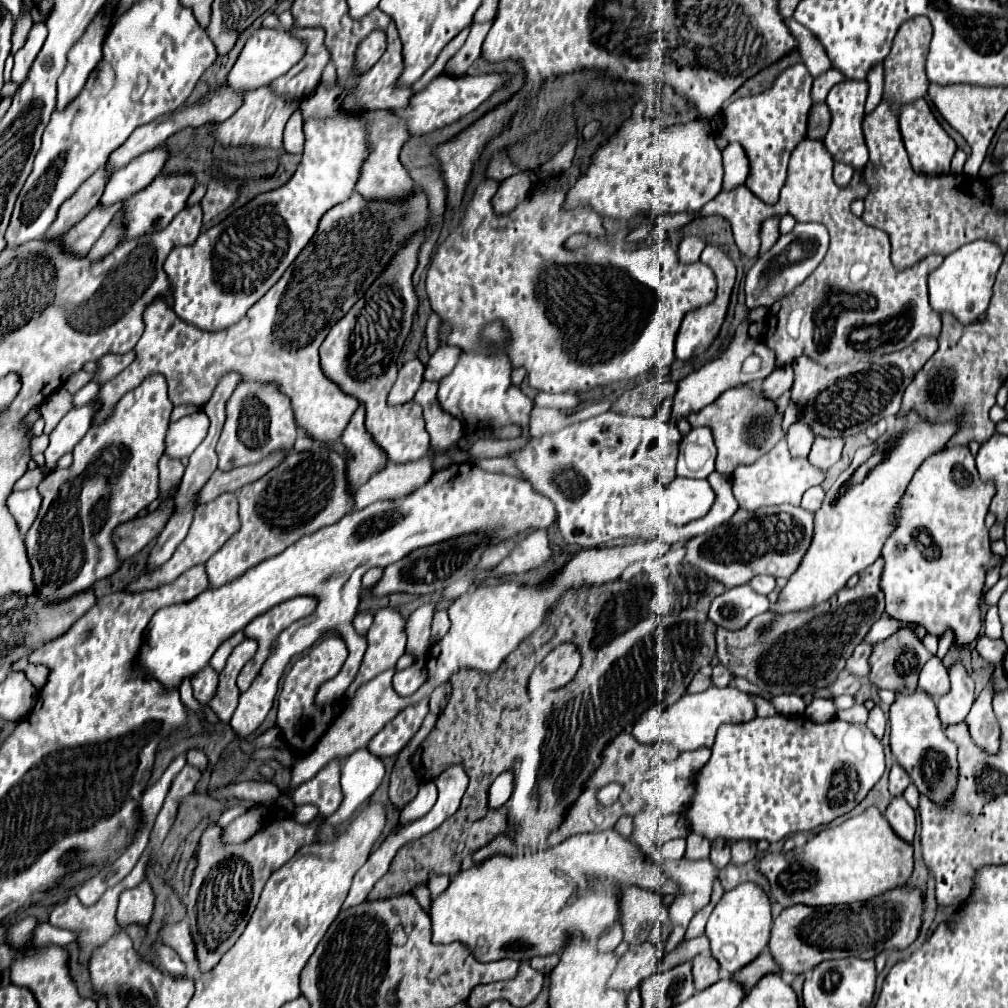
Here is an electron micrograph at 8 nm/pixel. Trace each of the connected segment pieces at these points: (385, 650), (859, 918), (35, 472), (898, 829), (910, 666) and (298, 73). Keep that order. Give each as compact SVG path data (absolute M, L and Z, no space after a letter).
M385 607L375 613L375 621L367 633L367 653L363 657L361 669L353 681L353 685L347 689L347 697L351 699L355 689L363 685L365 681L373 679L375 675L383 673L389 667L395 667L397 659L405 653L405 619L399 611L393 607Z
M897 887L863 903L835 905L811 909L807 905L791 905L773 921L769 951L785 973L805 973L821 961L859 957L873 959L881 951L903 951L919 935L923 923L921 889Z
M35 467L35 469L29 469L15 485L15 489L27 489L27 487L37 487L41 483L41 479L45 477L45 467Z
M895 797L885 813L891 829L901 837L903 841L911 843L915 835L915 811L909 807L909 803L903 797Z
M903 629L903 631L895 633L893 637L889 637L887 641L881 641L873 647L873 653L869 659L869 663L871 663L869 679L879 689L889 689L889 691L897 691L897 693L913 693L917 689L919 671L931 657L933 655L923 647L923 643L909 629Z
M319 27L297 29L295 35L307 43L307 53L305 53L303 61L297 63L297 67L293 67L287 75L273 81L271 87L277 93L287 93L295 99L305 99L321 81L321 73L331 57L329 57L329 51L325 49L325 43L323 43L325 41L323 29L319 29Z

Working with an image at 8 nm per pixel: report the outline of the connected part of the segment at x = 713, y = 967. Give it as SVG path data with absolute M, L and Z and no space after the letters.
M711 955L693 957L693 985L697 991L711 987L717 979L721 979L721 971L717 969L717 961Z

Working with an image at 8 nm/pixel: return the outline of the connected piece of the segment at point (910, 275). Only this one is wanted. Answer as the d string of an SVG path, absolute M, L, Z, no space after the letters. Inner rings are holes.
M805 139L797 145L797 149L793 151L793 157L789 161L788 176L784 187L781 190L781 197L776 205L765 205L761 199L757 199L745 185L743 187L737 187L733 191L721 191L713 201L709 201L701 211L697 213L681 213L681 215L665 215L657 221L663 221L665 229L667 231L677 231L681 227L685 227L687 223L691 223L693 219L697 217L707 217L707 215L721 215L725 219L731 221L731 227L733 227L733 235L735 235L735 243L739 247L739 251L745 255L745 247L751 247L751 245L745 245L745 237L753 237L753 249L759 247L759 233L761 233L761 223L767 219L767 217L782 217L784 215L793 215L797 223L823 223L831 235L831 245L829 245L829 251L825 255L825 259L819 263L819 267L805 279L803 285L797 285L793 289L791 295L783 297L781 299L781 309L777 313L777 329L775 329L775 335L773 335L773 341L769 345L769 349L773 349L777 353L777 367L783 367L783 365L789 365L793 363L797 357L801 355L807 355L807 357L813 357L817 363L821 365L839 365L839 363L849 363L849 361L859 361L861 357L881 357L881 355L887 355L891 351L901 351L905 347L909 347L917 337L923 337L923 335L931 335L931 337L937 337L939 331L941 331L941 315L931 307L929 309L929 295L927 295L927 277L931 271L935 271L941 263L943 263L943 257L941 255L929 255L927 259L915 263L913 267L909 269L895 269L891 259L889 259L889 237L885 233L881 233L879 229L863 223L859 217L855 217L851 213L851 203L855 199L865 199L869 193L869 187L863 179L863 171L855 171L853 173L853 179L847 187L839 187L835 181L833 181L833 159L831 159L831 153L825 149L823 141L811 141L811 139ZM855 263L865 263L869 267L867 275L859 281L859 287L857 283L853 283L849 279L849 271ZM793 311L803 311L801 315L801 325L799 325L799 337L793 339L787 335L787 319ZM857 327L875 327L875 341L865 341L865 343L857 343L857 339L849 339L853 329Z

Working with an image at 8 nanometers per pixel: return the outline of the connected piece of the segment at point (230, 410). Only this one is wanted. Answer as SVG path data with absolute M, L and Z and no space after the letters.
M241 381L241 385L237 385L235 393L227 401L227 419L217 443L219 469L229 471L235 467L257 463L277 449L289 453L293 449L295 439L297 439L297 425L289 397L281 393L275 383Z

